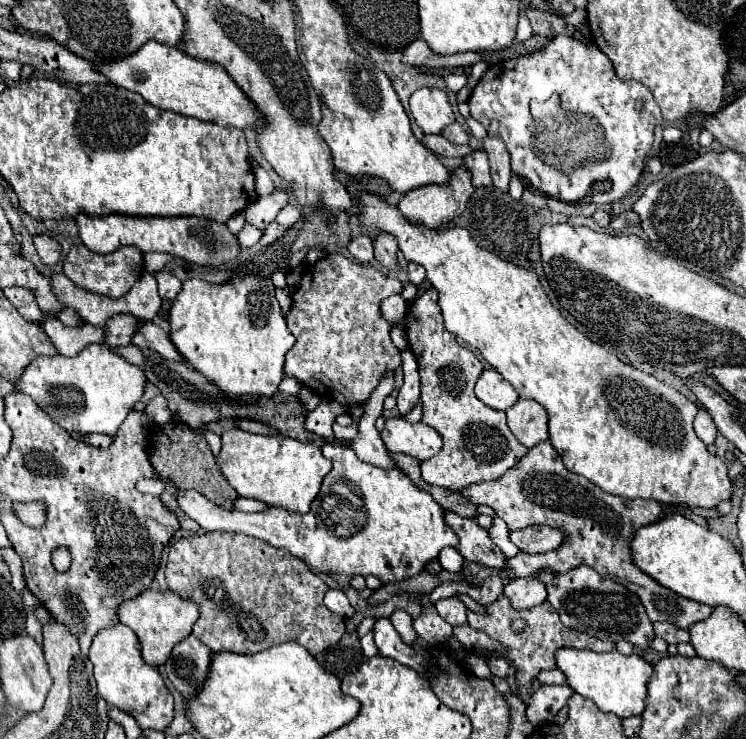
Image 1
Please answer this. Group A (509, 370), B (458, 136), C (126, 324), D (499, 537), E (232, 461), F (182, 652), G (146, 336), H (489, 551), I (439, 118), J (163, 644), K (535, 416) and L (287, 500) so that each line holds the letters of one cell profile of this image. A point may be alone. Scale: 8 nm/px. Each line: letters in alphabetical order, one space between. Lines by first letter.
A
B
C
D
E L
F
G
H
I
J
K

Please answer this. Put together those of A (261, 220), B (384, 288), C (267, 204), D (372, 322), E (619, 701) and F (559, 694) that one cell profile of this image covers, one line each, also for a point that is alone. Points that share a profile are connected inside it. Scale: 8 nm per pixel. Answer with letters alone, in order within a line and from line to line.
A C
B D
E
F

